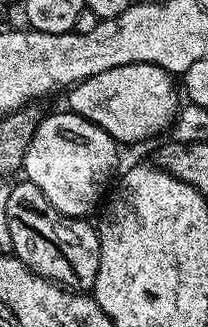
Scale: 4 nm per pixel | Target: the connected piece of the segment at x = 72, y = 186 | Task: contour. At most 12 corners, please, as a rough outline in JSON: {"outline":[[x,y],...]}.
{"outline":[[73,111],[37,125],[21,172],[87,218],[116,175],[117,141]]}

